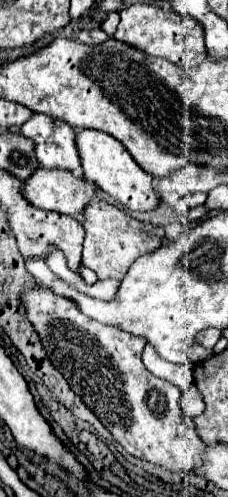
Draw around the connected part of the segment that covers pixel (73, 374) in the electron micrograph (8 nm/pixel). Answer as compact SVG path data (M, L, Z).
M40 283L24 291L20 295L20 303L26 309L26 319L34 325L36 333L40 335L42 347L52 365L64 375L72 391L82 397L86 407L102 421L102 425L130 455L162 465L170 471L190 473L196 467L196 459L202 455L202 441L196 433L194 421L190 421L182 413L180 407L182 389L170 381L158 379L144 367L142 349L146 345L146 339L128 335L128 331L120 331L120 327L106 327L104 323L88 319L72 299L56 295L54 291L50 291Z

